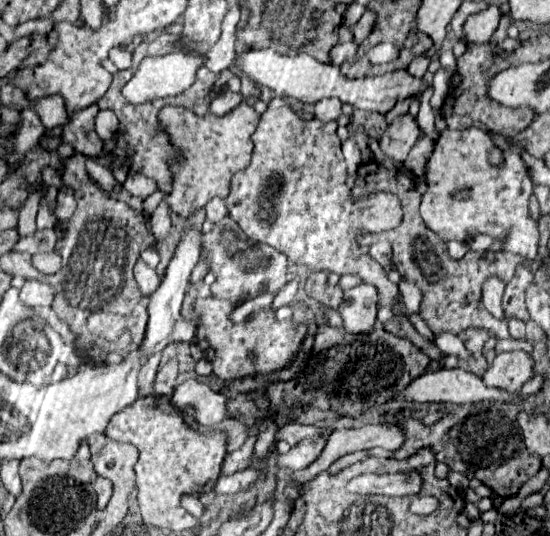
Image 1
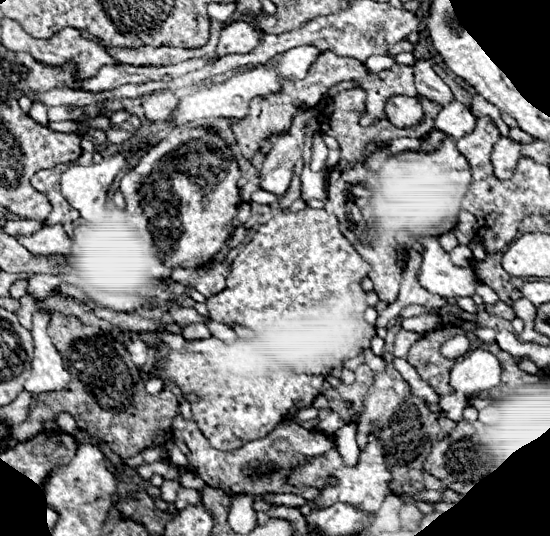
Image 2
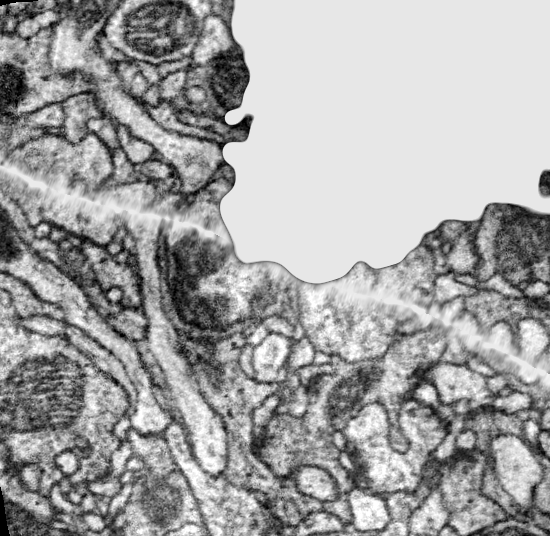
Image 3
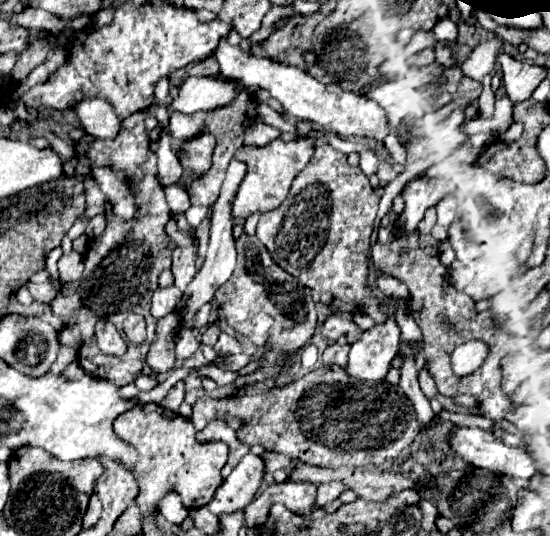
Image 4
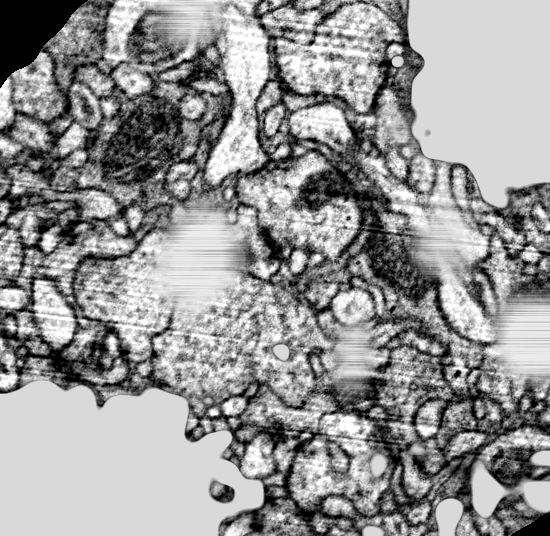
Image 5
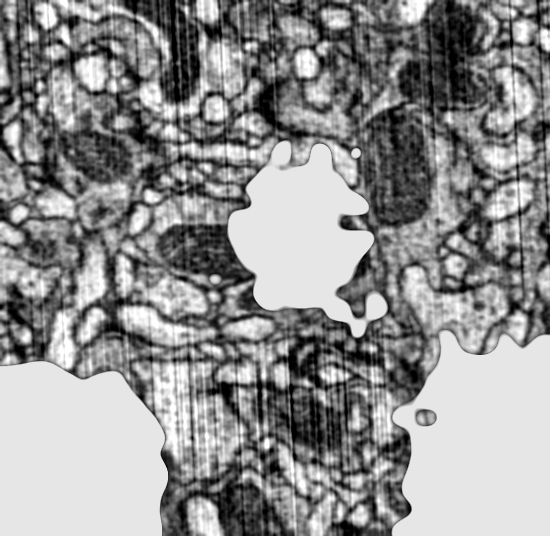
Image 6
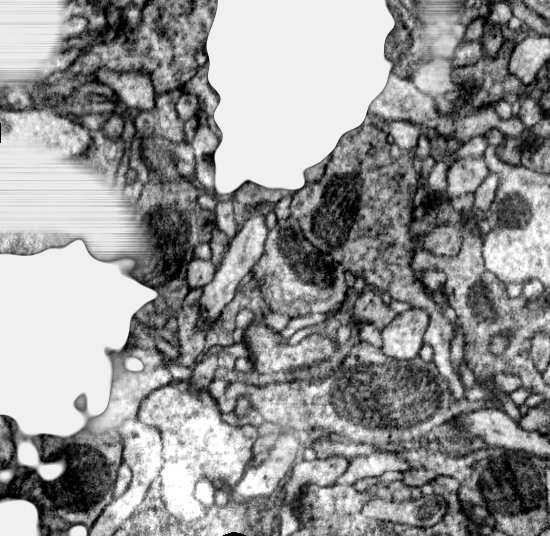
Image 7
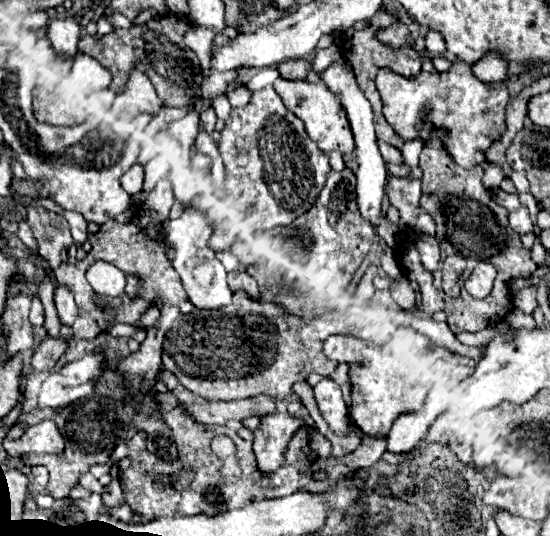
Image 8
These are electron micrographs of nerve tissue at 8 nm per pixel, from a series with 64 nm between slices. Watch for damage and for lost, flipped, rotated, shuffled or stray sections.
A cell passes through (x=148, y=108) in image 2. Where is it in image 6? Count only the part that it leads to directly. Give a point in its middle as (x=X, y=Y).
(x=512, y=197)

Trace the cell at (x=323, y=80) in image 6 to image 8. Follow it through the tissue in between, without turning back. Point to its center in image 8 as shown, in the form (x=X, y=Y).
(x=132, y=283)

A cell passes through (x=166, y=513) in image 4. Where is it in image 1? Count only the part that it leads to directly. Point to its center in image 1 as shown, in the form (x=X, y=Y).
(x=194, y=506)

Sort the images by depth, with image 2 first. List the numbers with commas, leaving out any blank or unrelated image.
2, 3, 5, 1, 7, 4, 8, 6

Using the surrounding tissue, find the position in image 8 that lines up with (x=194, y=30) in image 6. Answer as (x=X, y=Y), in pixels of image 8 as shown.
(x=54, y=171)

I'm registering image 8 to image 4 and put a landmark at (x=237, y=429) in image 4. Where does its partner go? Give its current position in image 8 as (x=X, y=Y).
(x=336, y=359)

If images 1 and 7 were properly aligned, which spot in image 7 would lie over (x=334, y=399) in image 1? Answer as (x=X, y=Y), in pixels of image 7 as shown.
(x=367, y=419)

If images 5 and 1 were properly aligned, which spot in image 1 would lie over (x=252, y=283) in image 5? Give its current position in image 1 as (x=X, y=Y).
(x=275, y=247)

